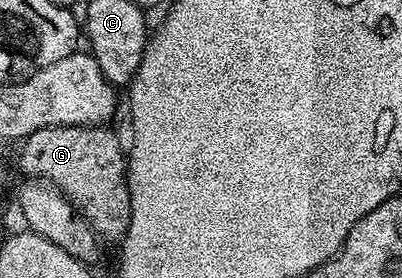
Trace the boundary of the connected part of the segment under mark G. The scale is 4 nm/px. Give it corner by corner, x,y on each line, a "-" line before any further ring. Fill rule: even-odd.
107,125
46,127
23,139
24,151
20,162
24,165
27,177
52,183
69,202
83,214
92,229
101,239
123,239
130,224
130,192
128,191
128,171
126,169
126,150
120,147
120,138

